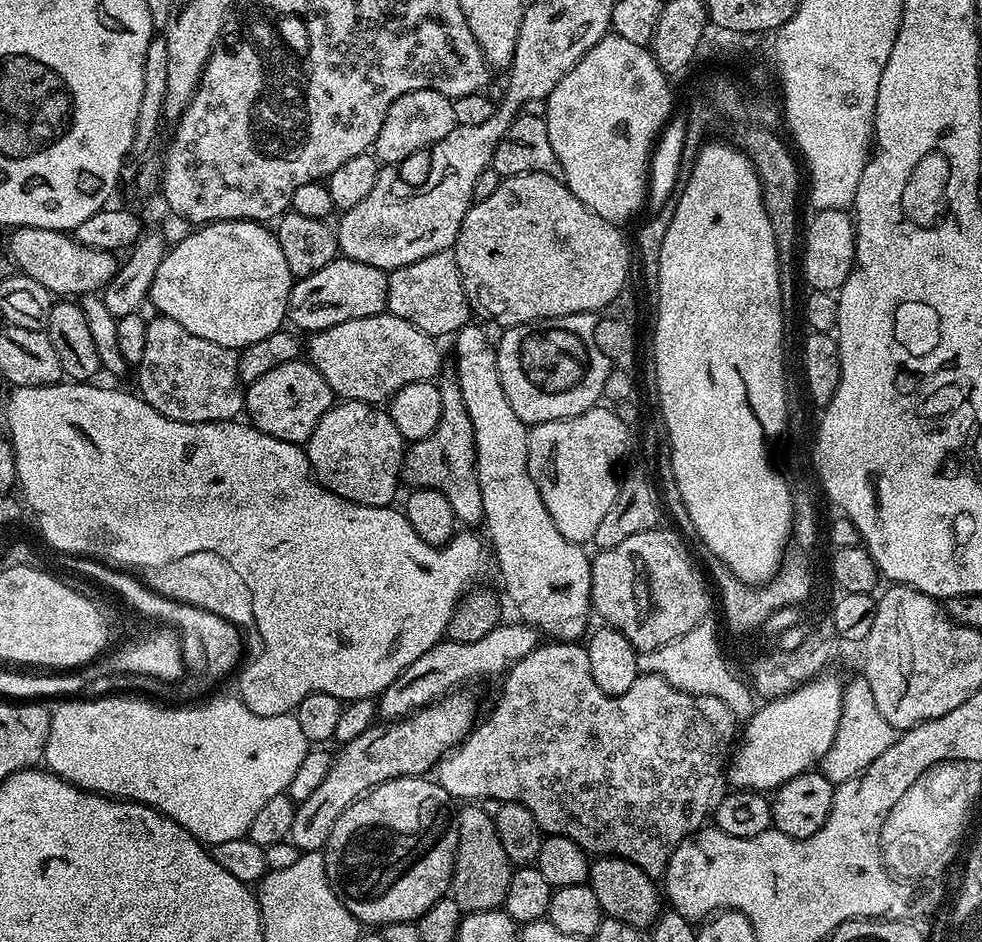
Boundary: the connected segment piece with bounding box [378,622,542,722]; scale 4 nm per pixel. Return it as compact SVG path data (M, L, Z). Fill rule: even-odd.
M502 622L486 638L478 638L478 642L458 642L447 638L440 641L422 658L410 662L386 691L378 697L378 712L385 721L399 720L405 716L411 716L419 708L425 708L427 704L433 704L449 695L461 686L468 686L471 680L484 680L487 676L503 677L508 669L512 668L522 658L533 652L542 644L542 636L531 624L515 622L508 624Z

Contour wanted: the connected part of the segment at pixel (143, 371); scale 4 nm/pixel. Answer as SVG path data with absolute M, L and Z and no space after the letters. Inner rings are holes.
M159 314L153 317L146 326L146 347L138 365L138 395L155 412L174 422L197 424L237 419L245 411L237 349L206 342L198 334L190 334L186 326L178 326L174 318Z

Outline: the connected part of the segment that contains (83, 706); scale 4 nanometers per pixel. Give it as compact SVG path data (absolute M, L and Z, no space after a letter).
M113 694L103 698L72 698L69 704L60 704L51 709L52 721L48 731L48 741L44 747L43 763L47 771L63 780L70 781L84 789L85 792L96 792L99 796L110 796L135 800L137 804L149 804L157 808L163 816L169 816L178 826L182 826L189 834L205 846L215 846L222 842L234 842L234 838L245 838L250 830L250 822L254 822L258 810L268 799L283 796L287 793L290 782L294 782L294 774L298 774L298 766L302 766L302 758L310 750L306 734L302 734L302 726L298 726L298 718L294 714L287 716L259 716L247 708L243 700L232 696L216 696L205 699L201 708L196 706L174 706L178 708L159 708L148 700L135 700L132 694Z

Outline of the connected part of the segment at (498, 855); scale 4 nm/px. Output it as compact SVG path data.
M464 807L468 808L459 809L458 812L460 833L450 895L458 902L461 913L464 914L500 908L506 898L506 888L510 886L514 865L509 860L506 850L502 850L502 842L498 842L496 822L490 812L484 809L487 807Z

